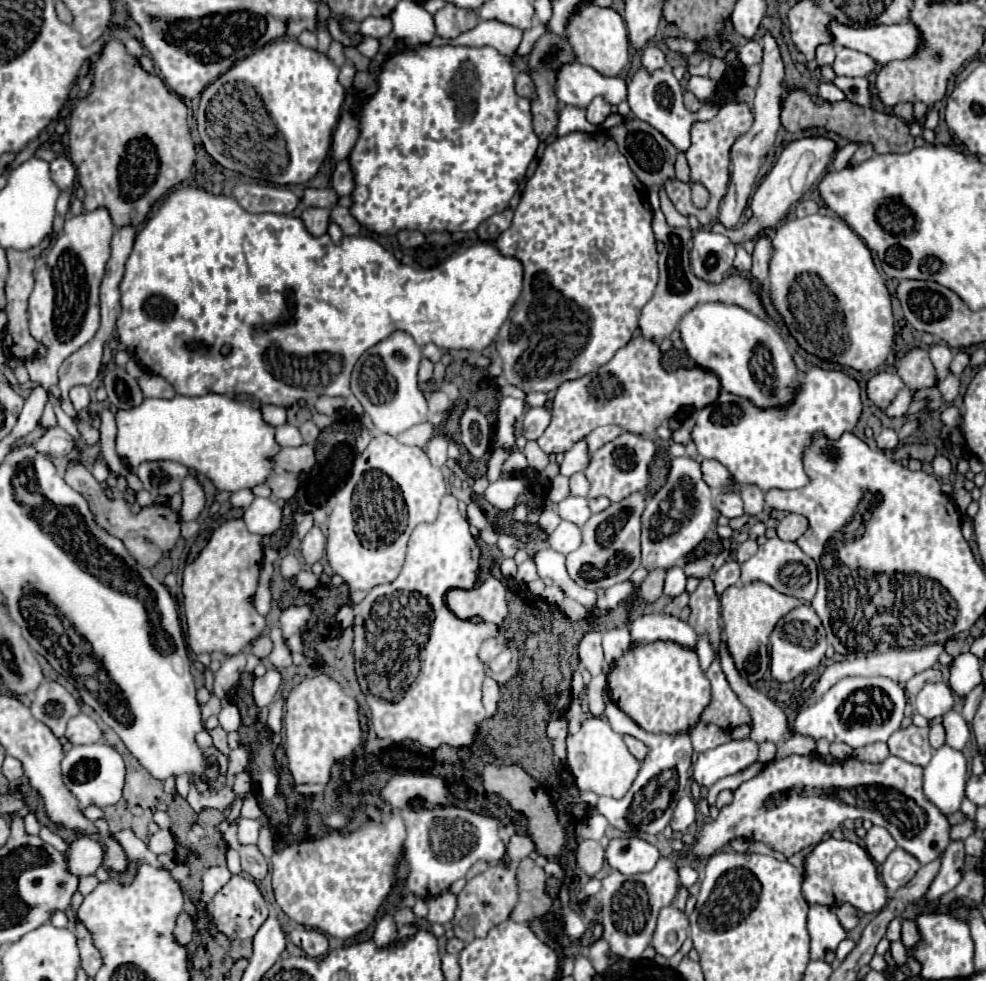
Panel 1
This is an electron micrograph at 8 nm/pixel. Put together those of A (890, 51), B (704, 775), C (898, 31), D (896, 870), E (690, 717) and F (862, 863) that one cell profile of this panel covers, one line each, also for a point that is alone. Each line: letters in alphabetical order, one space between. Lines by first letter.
A C
B
D
E
F

